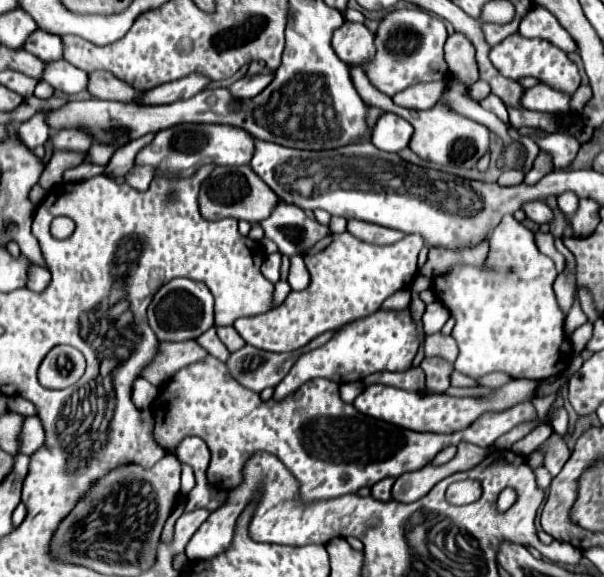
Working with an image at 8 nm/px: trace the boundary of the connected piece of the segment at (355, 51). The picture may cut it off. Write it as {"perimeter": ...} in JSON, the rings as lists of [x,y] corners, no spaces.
{"perimeter":[[[345,21],[333,35],[333,49],[347,65],[363,67],[371,57],[375,57],[375,33],[361,23]]]}

